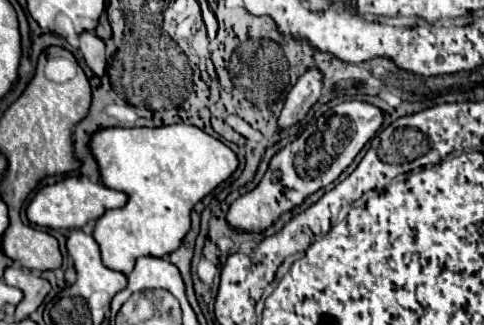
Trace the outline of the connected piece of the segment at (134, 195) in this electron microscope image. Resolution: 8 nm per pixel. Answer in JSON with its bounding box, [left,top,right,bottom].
[91,123,237,275]

